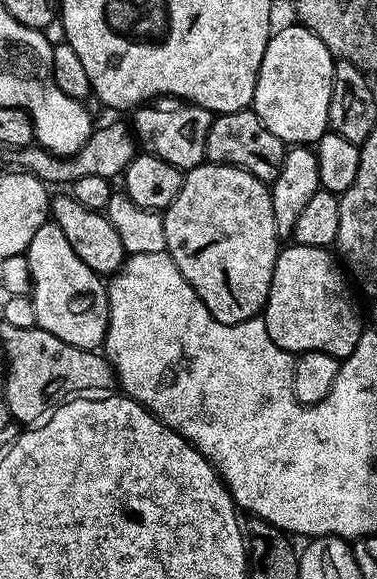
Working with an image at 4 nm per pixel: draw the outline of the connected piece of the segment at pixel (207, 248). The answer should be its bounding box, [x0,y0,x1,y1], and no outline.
[165,162,279,323]

